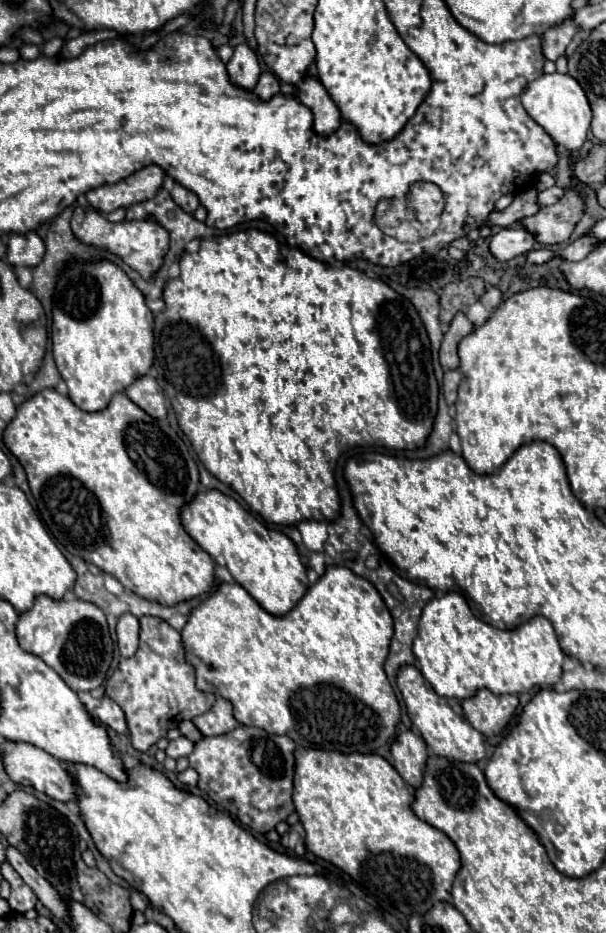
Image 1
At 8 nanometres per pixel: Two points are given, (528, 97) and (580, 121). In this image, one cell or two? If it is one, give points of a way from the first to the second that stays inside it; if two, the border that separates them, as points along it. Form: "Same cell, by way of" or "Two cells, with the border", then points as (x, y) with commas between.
Same cell, by way of (542, 89), (574, 102)

